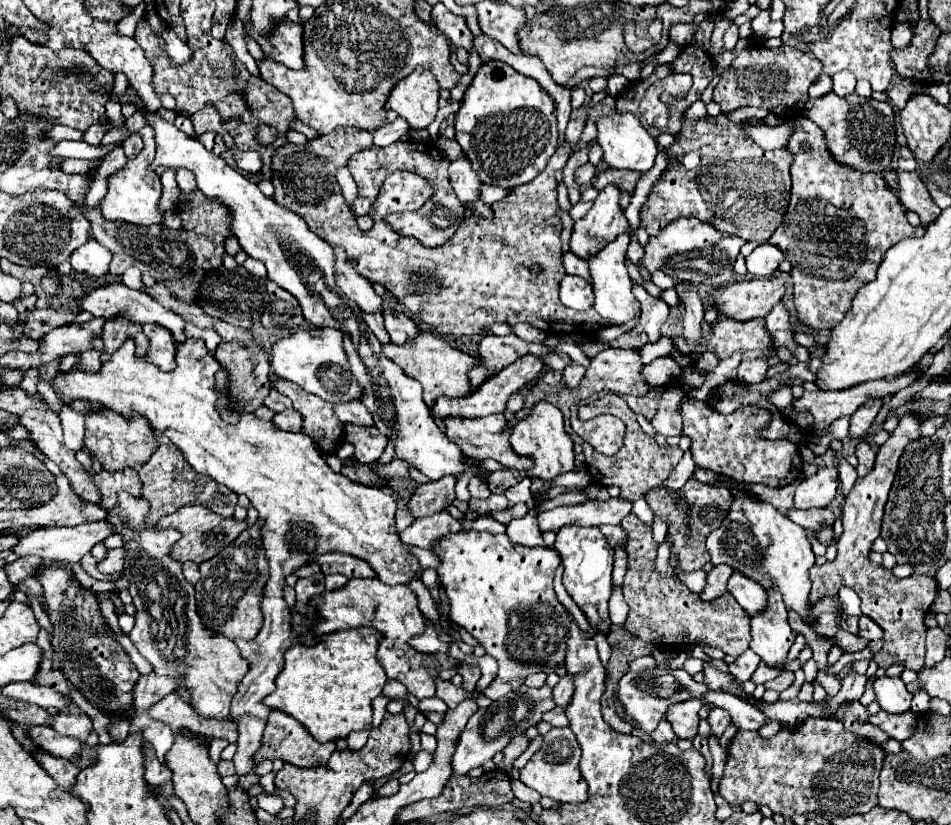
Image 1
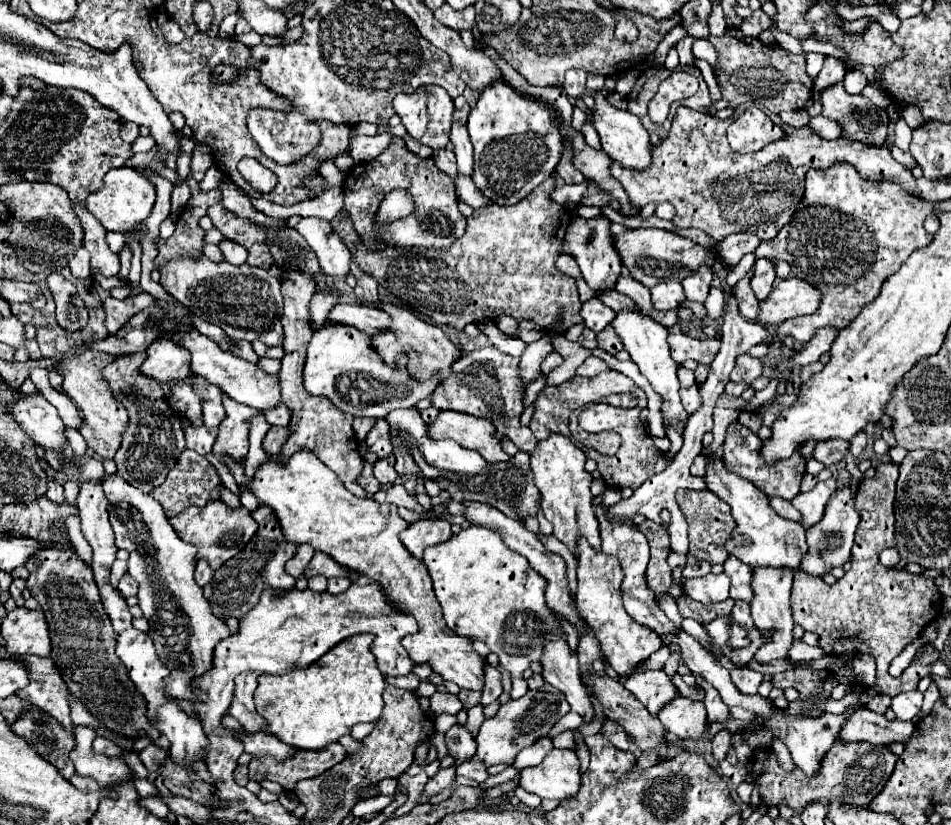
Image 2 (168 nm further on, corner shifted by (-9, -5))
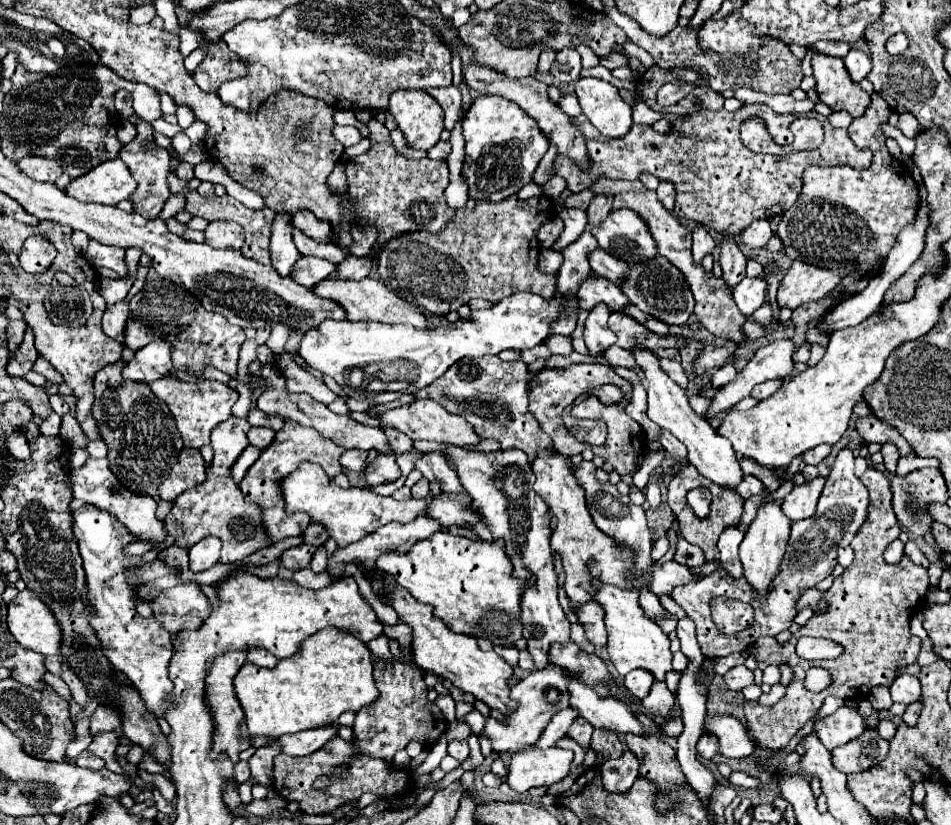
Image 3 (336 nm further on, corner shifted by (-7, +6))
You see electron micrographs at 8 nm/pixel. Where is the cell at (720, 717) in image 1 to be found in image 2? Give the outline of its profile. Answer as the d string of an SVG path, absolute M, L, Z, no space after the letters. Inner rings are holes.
M722 730L712 738L712 756L714 756L714 760L720 762L720 760L726 758L726 752L730 748L730 740L732 740L732 734L728 730Z

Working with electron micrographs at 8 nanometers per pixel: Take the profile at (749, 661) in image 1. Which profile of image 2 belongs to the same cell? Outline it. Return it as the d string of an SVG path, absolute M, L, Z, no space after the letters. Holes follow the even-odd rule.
M736 668L734 672L730 672L730 678L734 682L734 686L742 692L742 694L756 694L760 682L762 682L762 674L748 670L748 668Z

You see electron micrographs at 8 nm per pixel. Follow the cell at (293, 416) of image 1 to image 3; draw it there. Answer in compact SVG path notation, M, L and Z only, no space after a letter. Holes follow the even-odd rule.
M250 427L250 431L248 431L250 443L256 445L256 447L260 447L260 449L268 447L268 445L272 443L274 435L276 435L276 433L274 433L270 427Z

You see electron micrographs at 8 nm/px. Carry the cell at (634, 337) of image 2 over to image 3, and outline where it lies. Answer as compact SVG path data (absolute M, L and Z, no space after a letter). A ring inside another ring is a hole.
M636 343L636 347L632 347L632 357L638 363L638 371L642 371L646 379L648 417L688 447L688 461L698 469L702 477L710 479L720 487L736 489L742 483L744 473L736 459L736 453L732 451L732 443L728 443L728 439L724 439L722 435L716 435L716 429L712 429L704 417L692 411L686 391L680 389L672 379L668 379L668 375L664 375L664 369L660 367L660 357L654 351L644 349L640 343Z

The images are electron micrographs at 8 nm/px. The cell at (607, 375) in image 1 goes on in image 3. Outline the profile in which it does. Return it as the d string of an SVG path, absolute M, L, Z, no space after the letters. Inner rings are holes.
M582 363L582 365L570 365L566 369L542 369L536 377L536 385L530 389L530 411L532 415L538 419L540 427L550 435L550 439L554 441L554 449L560 451L562 455L578 455L578 441L574 435L570 435L570 431L564 427L562 423L562 411L564 407L568 407L578 395L584 395L588 391L592 391L594 387L600 387L604 383L614 383L618 387L622 387L622 391L626 395L630 395L632 387L626 379L622 379L620 375L616 375L616 371L608 365L600 365L600 363Z

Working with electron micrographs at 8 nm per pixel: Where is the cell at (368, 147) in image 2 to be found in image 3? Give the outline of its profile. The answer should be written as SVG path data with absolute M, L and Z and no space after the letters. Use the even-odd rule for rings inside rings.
M336 125L332 133L334 133L334 137L336 137L344 147L352 147L352 145L356 145L356 143L362 141L362 133L360 133L356 127L340 127L340 125Z

